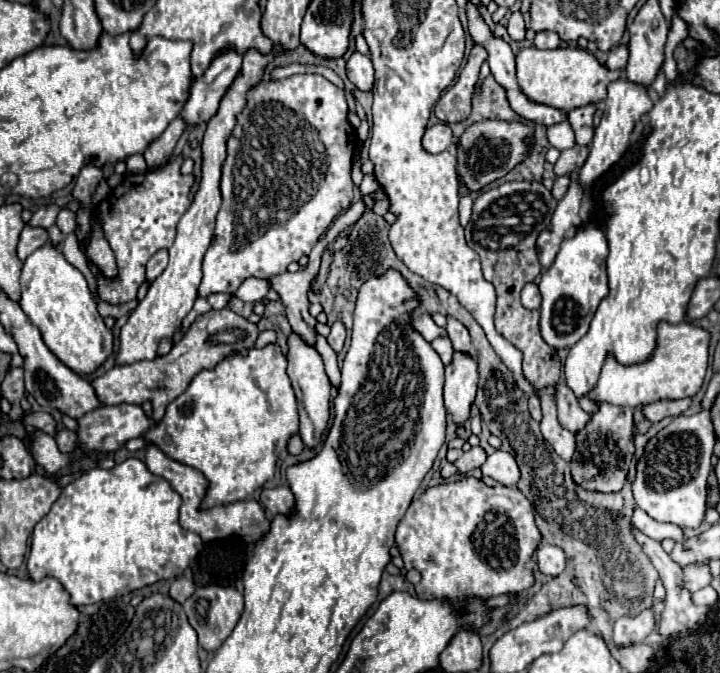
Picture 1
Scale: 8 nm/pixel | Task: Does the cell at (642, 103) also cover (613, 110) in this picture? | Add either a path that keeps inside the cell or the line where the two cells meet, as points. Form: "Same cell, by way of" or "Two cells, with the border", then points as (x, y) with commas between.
Same cell, by way of (624, 105), (619, 117), (614, 113)

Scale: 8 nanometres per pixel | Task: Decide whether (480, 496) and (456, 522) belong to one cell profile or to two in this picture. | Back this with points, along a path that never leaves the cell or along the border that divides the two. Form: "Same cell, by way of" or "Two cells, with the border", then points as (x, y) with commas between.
Same cell, by way of (464, 494), (450, 508)

